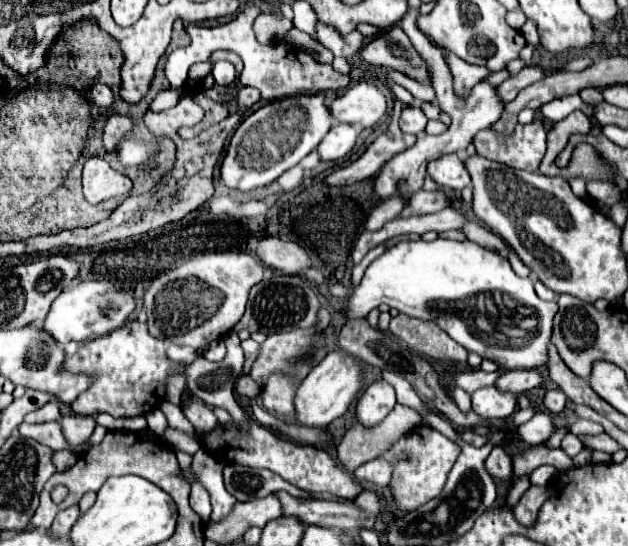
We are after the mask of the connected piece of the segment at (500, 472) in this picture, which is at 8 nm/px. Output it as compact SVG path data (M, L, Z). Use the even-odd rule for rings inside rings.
M493 446L491 454L485 460L485 470L493 478L511 482L511 478L513 478L513 460L511 460L511 456L507 456L507 452L501 446Z

